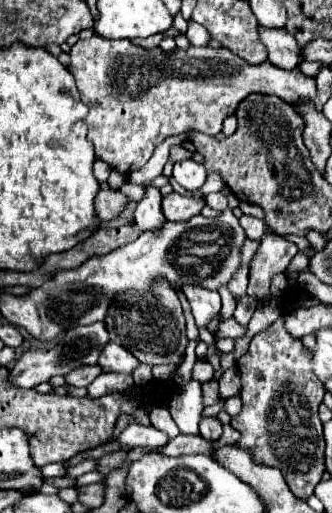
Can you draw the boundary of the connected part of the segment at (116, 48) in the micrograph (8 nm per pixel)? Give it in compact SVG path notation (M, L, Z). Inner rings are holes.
M92 35L90 39L80 39L70 49L68 69L76 79L82 101L90 107L86 125L94 135L92 141L96 145L96 157L124 175L144 167L146 161L152 157L156 145L160 145L170 135L180 135L192 129L206 135L220 133L222 121L232 115L236 105L250 93L278 95L288 103L300 103L304 99L314 99L316 95L314 77L306 77L304 73L300 73L300 69L286 71L274 67L268 61L260 65L250 65L226 47L190 47L186 51L176 49L174 53L164 53L160 47L136 47L128 39L100 39L100 35Z

